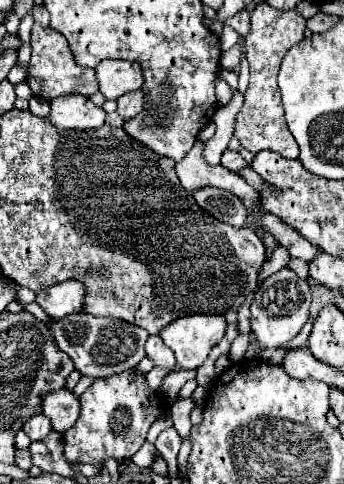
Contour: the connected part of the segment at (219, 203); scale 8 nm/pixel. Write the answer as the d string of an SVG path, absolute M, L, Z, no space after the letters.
M201 187L201 189L193 191L193 197L199 203L199 207L205 209L215 219L229 223L233 227L245 225L245 217L247 217L245 207L243 207L241 199L237 195L233 195L231 191L217 189L217 187Z

